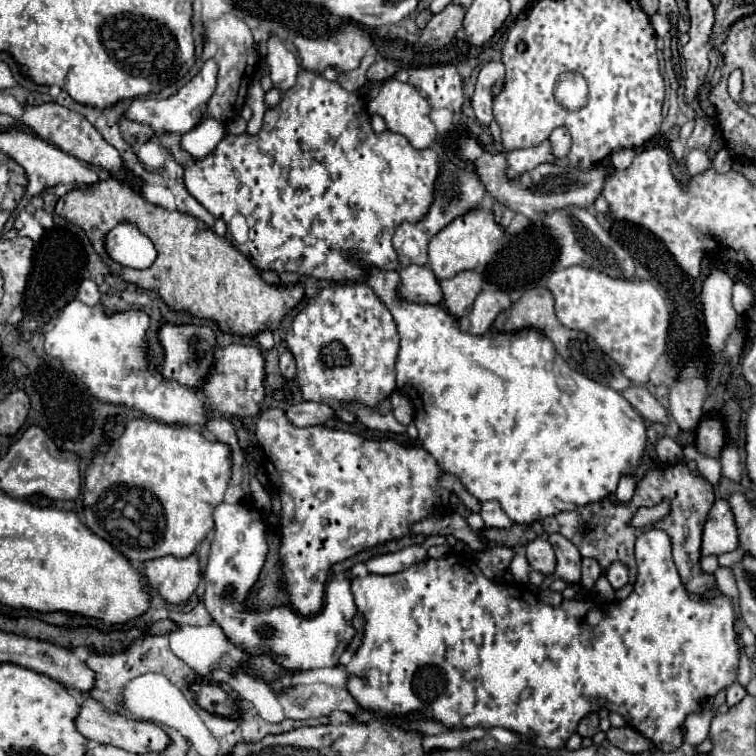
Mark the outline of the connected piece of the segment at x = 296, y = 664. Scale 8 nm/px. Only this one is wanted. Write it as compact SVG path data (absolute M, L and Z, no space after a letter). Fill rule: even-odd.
M221 503L215 507L213 519L215 541L211 543L209 561L203 575L203 601L213 621L217 621L227 633L227 637L247 655L261 655L271 651L277 663L281 663L287 671L335 667L339 663L339 655L345 651L345 645L355 635L351 619L357 607L353 603L349 581L331 581L325 589L323 607L319 609L319 613L309 617L299 615L289 607L273 607L271 611L247 611L245 597L255 585L269 551L261 513L255 509L247 509L241 503Z

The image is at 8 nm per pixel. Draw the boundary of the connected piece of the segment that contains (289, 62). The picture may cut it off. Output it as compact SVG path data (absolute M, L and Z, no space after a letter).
M271 37L267 41L267 65L269 65L269 77L277 91L285 93L295 85L299 65L295 55L285 49L279 37Z

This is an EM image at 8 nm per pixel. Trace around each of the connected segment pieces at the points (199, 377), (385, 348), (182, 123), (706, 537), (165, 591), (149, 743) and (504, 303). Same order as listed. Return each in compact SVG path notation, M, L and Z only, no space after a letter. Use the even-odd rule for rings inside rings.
M165 323L159 331L159 339L165 347L165 359L159 367L161 375L167 379L179 381L185 387L197 389L205 381L205 377L213 365L215 331L211 327L205 327L205 325L171 325L171 323Z
M339 283L325 287L309 305L295 317L289 333L287 345L297 361L297 383L305 401L323 401L337 411L337 417L353 423L355 415L343 409L341 401L361 401L369 407L377 407L385 397L395 391L395 361L399 353L397 325L389 309L381 299L367 287L367 283ZM331 303L339 309L341 319L335 325L323 321L323 305ZM339 339L351 357L351 365L329 369L321 361L321 347Z
M207 59L201 71L189 83L185 83L175 95L167 99L149 99L149 97L133 99L125 111L125 117L137 123L145 123L157 133L187 133L197 125L201 115L205 113L205 105L215 91L215 77L217 77L217 65L213 63L213 59Z
M717 499L709 511L709 519L703 529L703 555L723 555L737 549L739 537L735 517L727 499Z
M191 555L187 559L161 557L145 561L143 575L147 583L159 591L163 601L171 605L185 603L195 593L201 581L197 555Z
M85 697L81 701L81 713L77 715L75 725L77 725L77 731L85 739L89 739L93 743L117 745L117 747L121 747L125 751L131 751L131 753L151 753L151 751L161 753L169 745L169 737L159 725L147 723L147 721L135 721L135 719L111 713L99 701L95 701L93 697Z
M481 291L473 303L473 311L457 321L465 333L487 333L495 317L511 305L507 291Z

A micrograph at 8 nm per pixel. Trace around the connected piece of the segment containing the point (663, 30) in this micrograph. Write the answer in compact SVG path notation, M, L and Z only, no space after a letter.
M657 13L657 15L651 17L651 25L653 25L653 29L655 29L655 33L657 33L659 37L665 37L665 35L669 33L669 29L671 29L669 17L667 17L667 15L661 15L661 13Z

